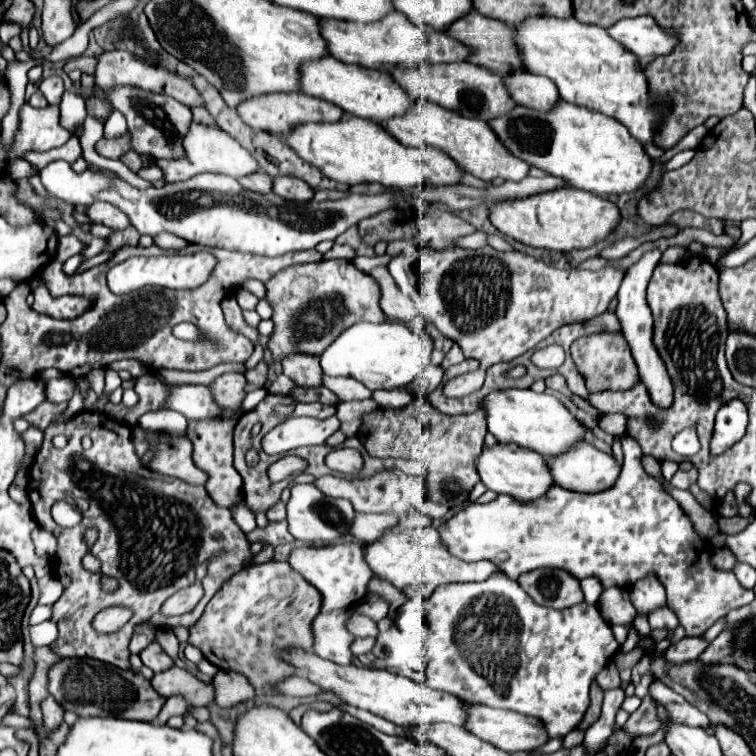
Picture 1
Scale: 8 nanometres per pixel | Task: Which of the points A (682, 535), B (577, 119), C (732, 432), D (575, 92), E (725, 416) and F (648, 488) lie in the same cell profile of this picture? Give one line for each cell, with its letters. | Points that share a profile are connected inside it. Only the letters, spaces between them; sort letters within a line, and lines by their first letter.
A F
B
C E
D

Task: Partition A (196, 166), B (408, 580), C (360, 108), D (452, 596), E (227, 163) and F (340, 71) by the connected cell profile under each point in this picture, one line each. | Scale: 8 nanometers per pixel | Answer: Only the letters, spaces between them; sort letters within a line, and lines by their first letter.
A E
B
C F
D

